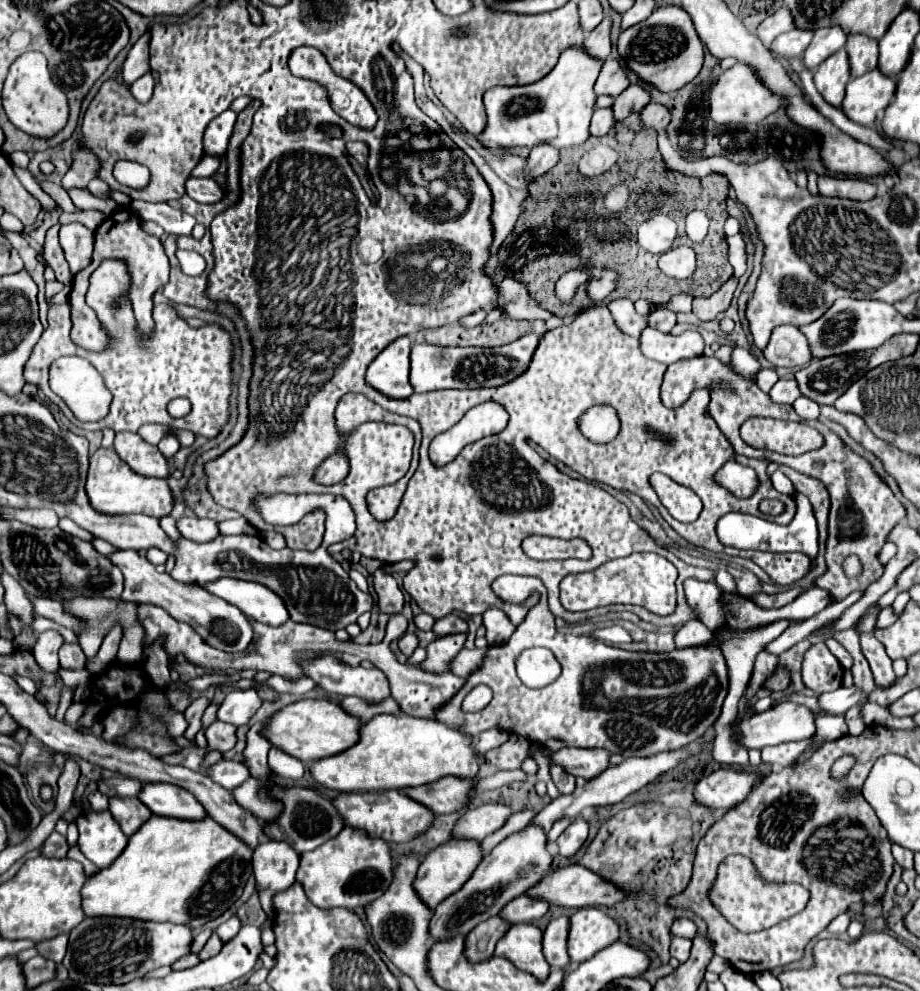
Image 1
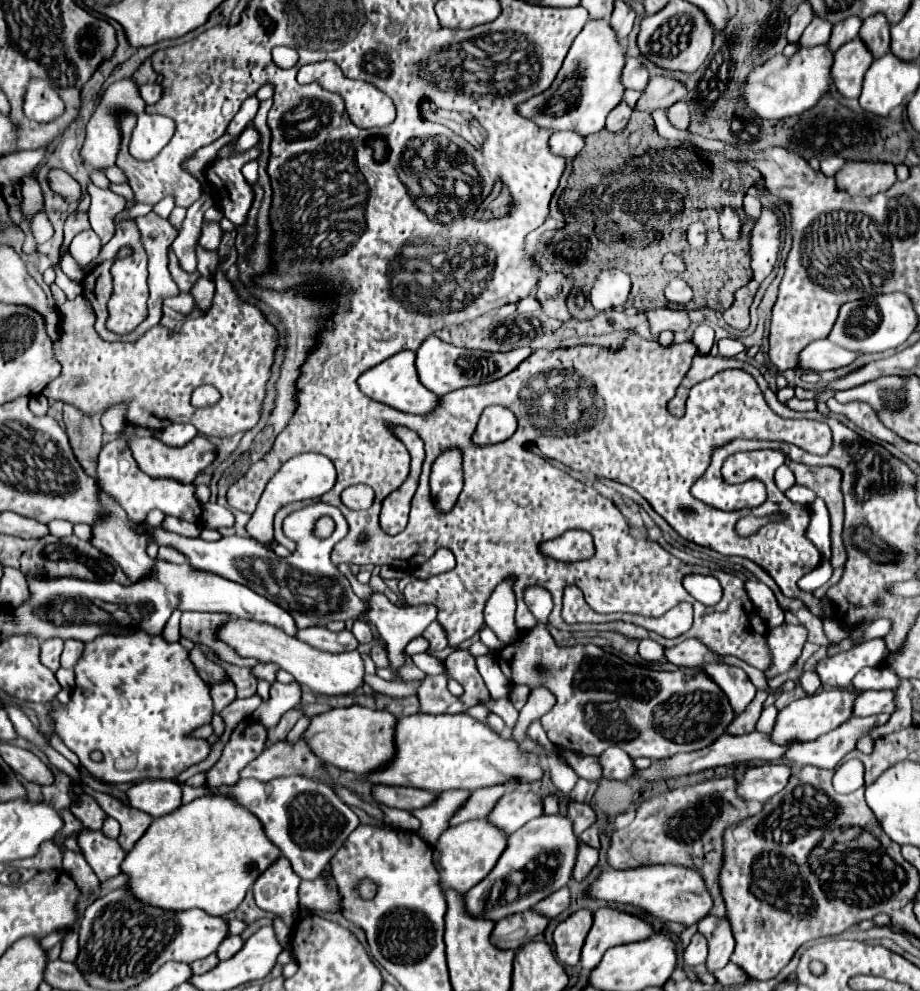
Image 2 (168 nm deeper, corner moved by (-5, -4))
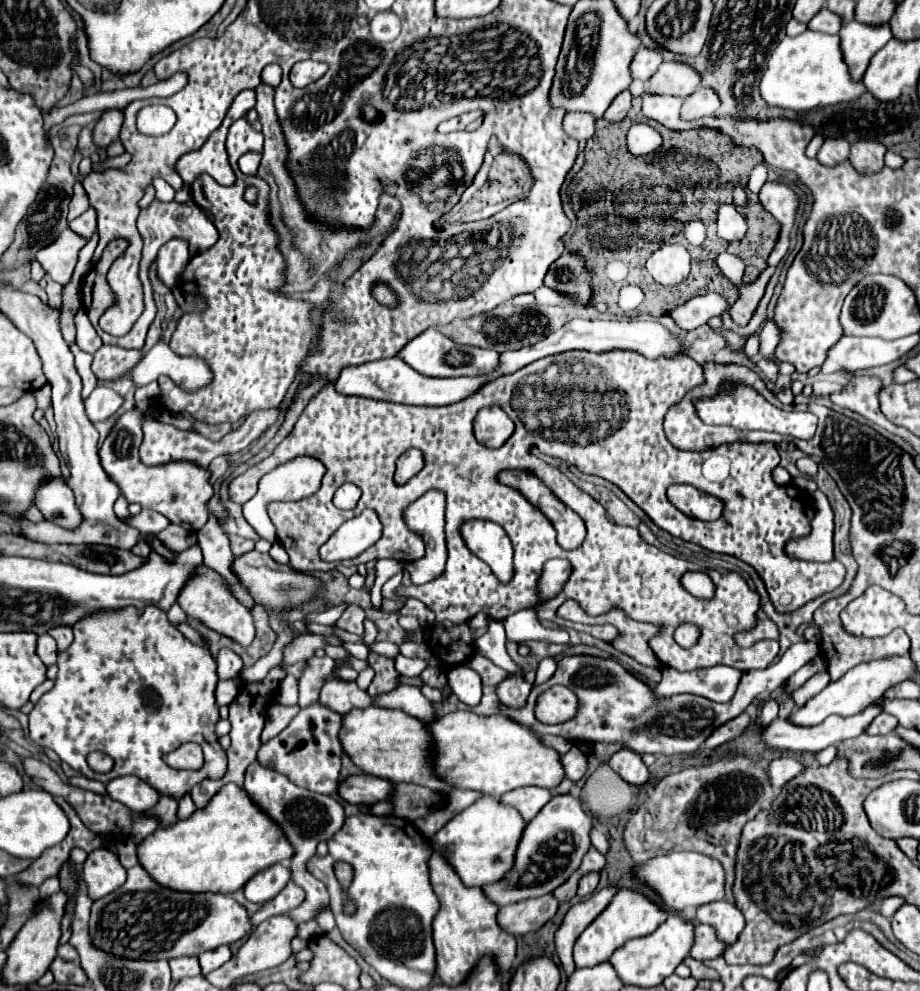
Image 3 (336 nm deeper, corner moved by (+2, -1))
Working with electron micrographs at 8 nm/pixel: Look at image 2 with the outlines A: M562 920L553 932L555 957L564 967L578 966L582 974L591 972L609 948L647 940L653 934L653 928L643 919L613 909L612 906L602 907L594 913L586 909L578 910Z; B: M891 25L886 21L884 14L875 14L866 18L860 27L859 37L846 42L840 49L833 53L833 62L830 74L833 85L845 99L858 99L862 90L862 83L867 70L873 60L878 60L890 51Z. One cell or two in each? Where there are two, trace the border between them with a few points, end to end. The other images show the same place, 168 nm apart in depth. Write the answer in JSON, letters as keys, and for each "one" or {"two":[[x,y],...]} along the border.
{"A":{"two":[[593,913],[591,926],[580,948],[578,965]]},"B":{"two":[[859,37],[866,48],[873,59]]}}

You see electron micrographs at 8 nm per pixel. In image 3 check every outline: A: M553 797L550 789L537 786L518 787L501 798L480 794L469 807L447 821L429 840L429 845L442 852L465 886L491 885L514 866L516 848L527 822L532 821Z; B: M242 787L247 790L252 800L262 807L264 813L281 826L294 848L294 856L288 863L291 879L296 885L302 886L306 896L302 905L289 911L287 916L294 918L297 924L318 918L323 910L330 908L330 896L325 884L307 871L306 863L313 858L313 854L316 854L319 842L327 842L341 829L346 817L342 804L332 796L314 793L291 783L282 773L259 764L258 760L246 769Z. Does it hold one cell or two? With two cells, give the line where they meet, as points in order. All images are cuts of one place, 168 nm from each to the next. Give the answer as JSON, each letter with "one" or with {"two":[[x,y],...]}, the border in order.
{"A":{"two":[[500,798],[504,803],[510,804],[526,822]]},"B":"one"}

